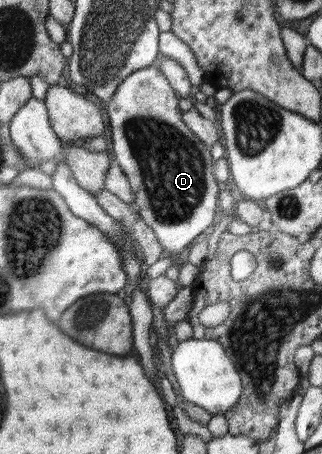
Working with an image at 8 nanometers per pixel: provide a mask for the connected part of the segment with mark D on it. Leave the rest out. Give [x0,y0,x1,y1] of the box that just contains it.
[108,66,222,255]

